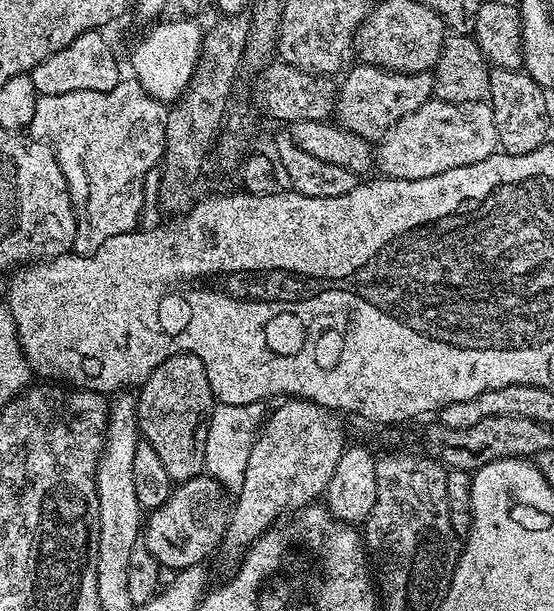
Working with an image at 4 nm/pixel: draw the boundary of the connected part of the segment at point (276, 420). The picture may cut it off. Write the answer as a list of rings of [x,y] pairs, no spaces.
[[[294,398],[284,399],[280,404],[283,405],[262,422],[249,454],[249,462],[246,463],[244,481],[241,482],[235,496],[237,497],[235,508],[233,504],[230,509],[222,543],[228,544],[231,548],[239,548],[238,550],[250,548],[255,539],[263,535],[284,515],[283,511],[294,514],[299,509],[316,503],[326,493],[329,478],[333,478],[333,470],[337,470],[337,462],[343,453],[345,447],[343,424],[339,421],[342,419],[330,408],[322,408],[320,404]]]

